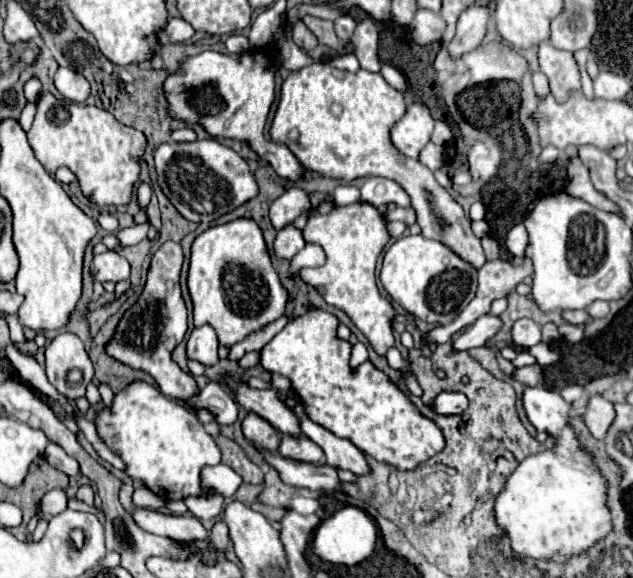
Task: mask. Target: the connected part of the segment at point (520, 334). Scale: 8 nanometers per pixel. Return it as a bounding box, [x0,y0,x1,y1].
[512,318,542,348]

